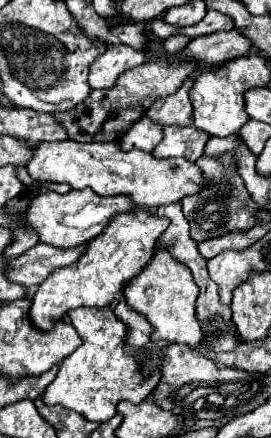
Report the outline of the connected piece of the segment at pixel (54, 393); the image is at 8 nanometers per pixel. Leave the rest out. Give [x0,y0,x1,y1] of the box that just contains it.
[41,308,161,422]

